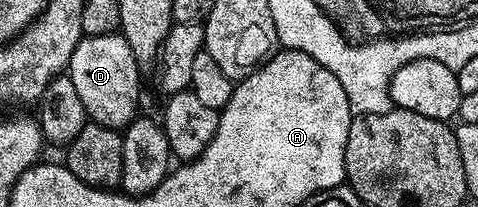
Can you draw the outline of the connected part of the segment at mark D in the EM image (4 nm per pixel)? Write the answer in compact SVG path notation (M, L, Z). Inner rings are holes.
M121 33L83 37L68 67L68 76L72 84L76 84L87 119L93 125L107 126L119 132L125 131L140 114L138 97L142 94L142 78L138 73L140 67L136 56Z

